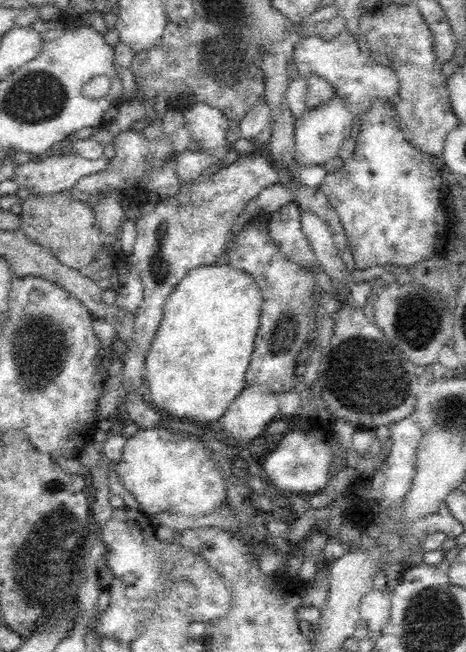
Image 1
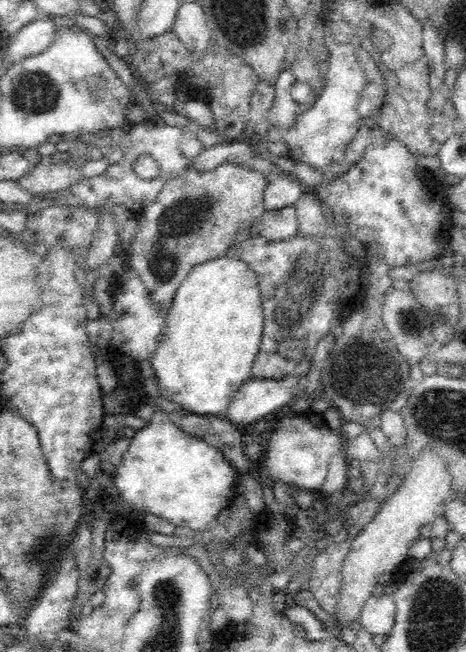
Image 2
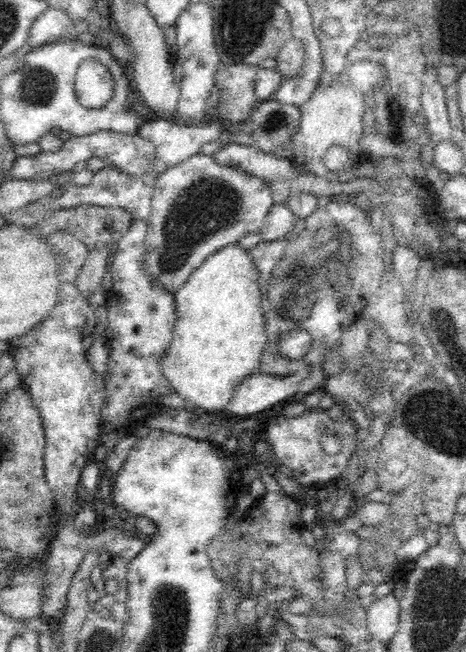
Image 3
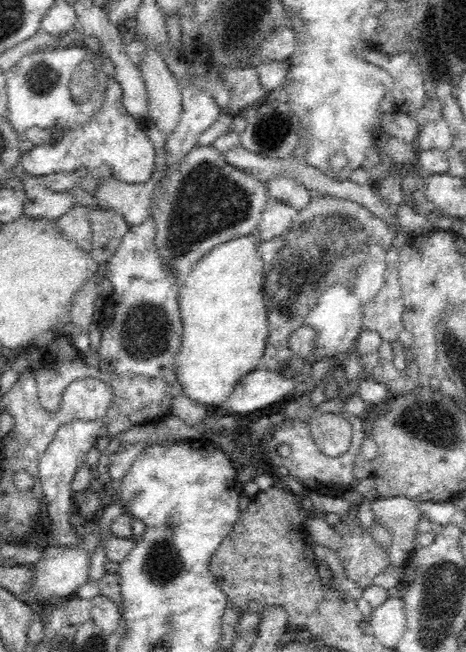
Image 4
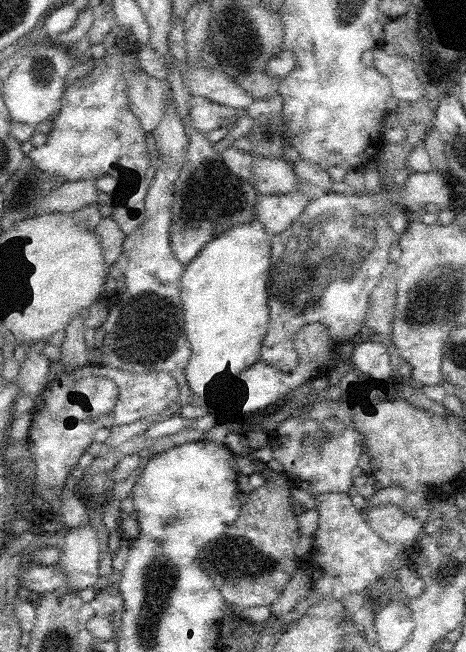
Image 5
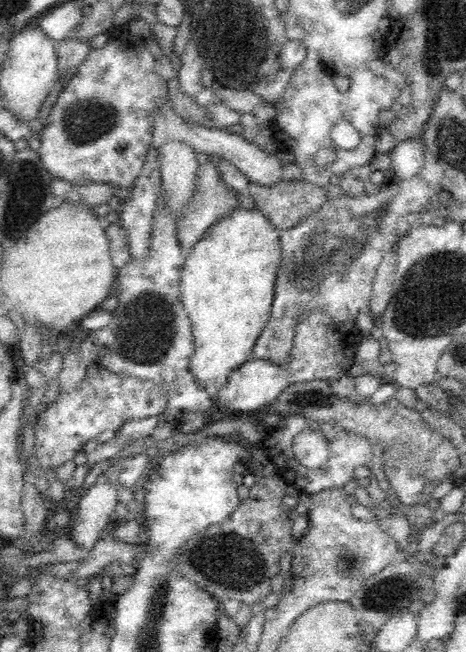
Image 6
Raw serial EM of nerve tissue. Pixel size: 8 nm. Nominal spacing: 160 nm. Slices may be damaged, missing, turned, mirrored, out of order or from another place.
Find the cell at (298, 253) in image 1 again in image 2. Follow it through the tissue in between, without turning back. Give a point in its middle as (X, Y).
(279, 225)

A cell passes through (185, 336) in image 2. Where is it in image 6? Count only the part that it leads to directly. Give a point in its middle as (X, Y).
(227, 286)

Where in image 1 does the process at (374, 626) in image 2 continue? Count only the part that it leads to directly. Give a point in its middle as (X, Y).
(375, 609)

